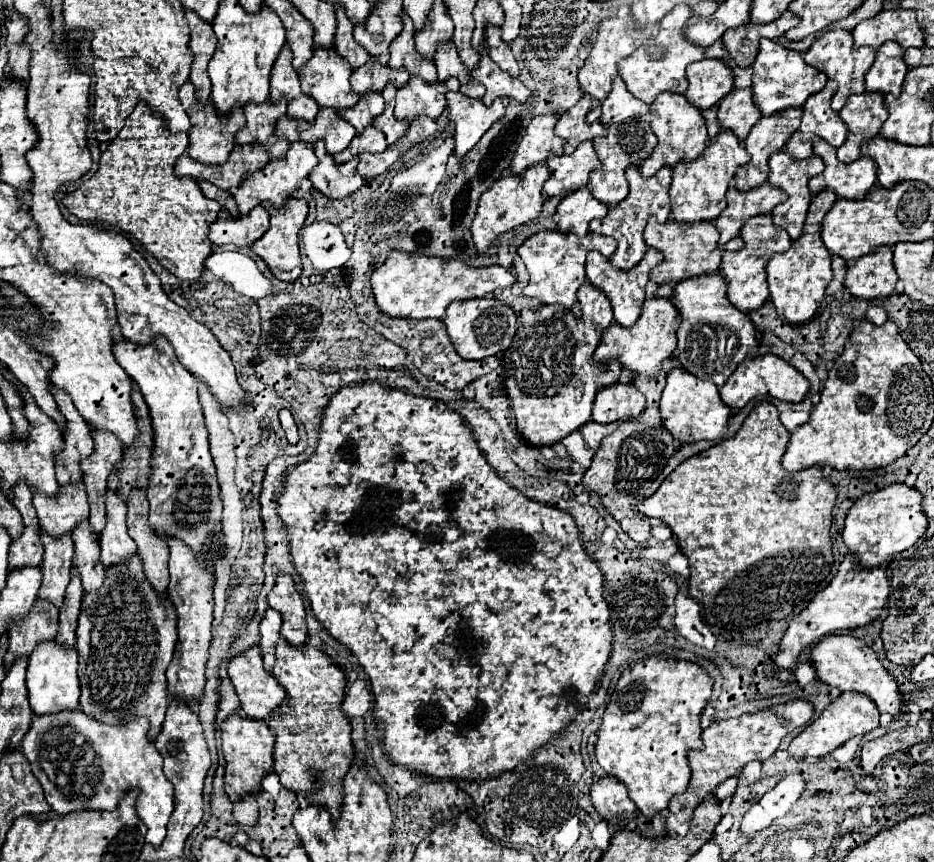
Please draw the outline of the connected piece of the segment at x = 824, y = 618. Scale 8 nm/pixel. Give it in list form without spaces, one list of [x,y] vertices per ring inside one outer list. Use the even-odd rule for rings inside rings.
[[[846,556],[846,560],[840,564],[838,574],[834,580],[820,590],[808,606],[790,620],[788,630],[784,632],[780,640],[780,648],[774,658],[774,668],[792,668],[798,664],[798,656],[802,650],[810,644],[816,644],[824,636],[836,630],[850,630],[858,628],[864,624],[870,624],[880,616],[880,610],[884,608],[884,602],[890,594],[890,584],[886,578],[886,572],[882,568],[868,568],[868,570],[858,570],[856,568],[856,558]]]

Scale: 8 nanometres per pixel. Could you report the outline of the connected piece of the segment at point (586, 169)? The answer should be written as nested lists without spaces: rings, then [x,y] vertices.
[[[582,142],[570,156],[550,156],[546,160],[548,170],[552,172],[550,180],[544,184],[546,196],[564,198],[574,190],[580,190],[588,184],[590,172],[598,166],[596,152],[592,142]]]

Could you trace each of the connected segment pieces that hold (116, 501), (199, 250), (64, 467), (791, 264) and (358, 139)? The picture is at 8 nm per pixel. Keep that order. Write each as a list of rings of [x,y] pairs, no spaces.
[[[108,490],[106,496],[106,528],[100,538],[100,548],[102,548],[102,568],[116,566],[118,562],[130,562],[136,554],[134,540],[128,536],[126,530],[126,504]]]
[[[138,102],[134,112],[126,118],[124,128],[102,152],[94,176],[82,182],[82,186],[76,192],[66,194],[62,198],[62,204],[82,222],[104,224],[132,234],[176,278],[198,280],[204,270],[204,258],[212,252],[212,244],[208,240],[208,226],[214,222],[214,218],[218,218],[220,204],[204,198],[194,178],[174,176],[174,164],[184,154],[186,146],[188,146],[186,132],[172,134],[160,114],[156,114],[148,104]]]
[[[52,386],[52,394],[54,400],[60,408],[60,412],[64,414],[64,418],[68,420],[68,434],[64,438],[64,448],[58,454],[58,482],[60,486],[68,486],[68,484],[78,484],[82,482],[82,468],[80,462],[82,458],[88,458],[94,452],[94,440],[92,440],[92,432],[86,426],[86,422],[82,420],[82,416],[78,414],[78,410],[74,410],[74,404],[70,402],[70,398]]]
[[[824,190],[816,194],[810,202],[808,218],[802,236],[792,242],[790,250],[784,254],[774,254],[774,258],[768,262],[766,272],[768,272],[768,286],[770,286],[770,300],[776,306],[776,314],[782,318],[782,322],[790,326],[804,326],[814,320],[820,302],[824,298],[824,290],[828,282],[832,280],[832,268],[830,268],[830,252],[826,250],[820,230],[822,230],[822,220],[828,214],[828,210],[834,206],[836,196],[832,190]]]
[[[374,126],[366,128],[362,134],[356,134],[354,140],[350,142],[350,146],[346,150],[342,150],[340,154],[334,156],[334,160],[338,164],[350,162],[350,158],[362,156],[362,154],[380,154],[382,150],[386,150],[386,138],[380,130],[376,130]]]

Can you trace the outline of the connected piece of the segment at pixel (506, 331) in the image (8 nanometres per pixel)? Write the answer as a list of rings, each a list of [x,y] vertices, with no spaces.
[[[474,298],[468,302],[452,302],[446,308],[444,324],[456,352],[464,360],[484,360],[488,356],[496,356],[498,352],[508,350],[516,334],[516,314],[494,298]]]

